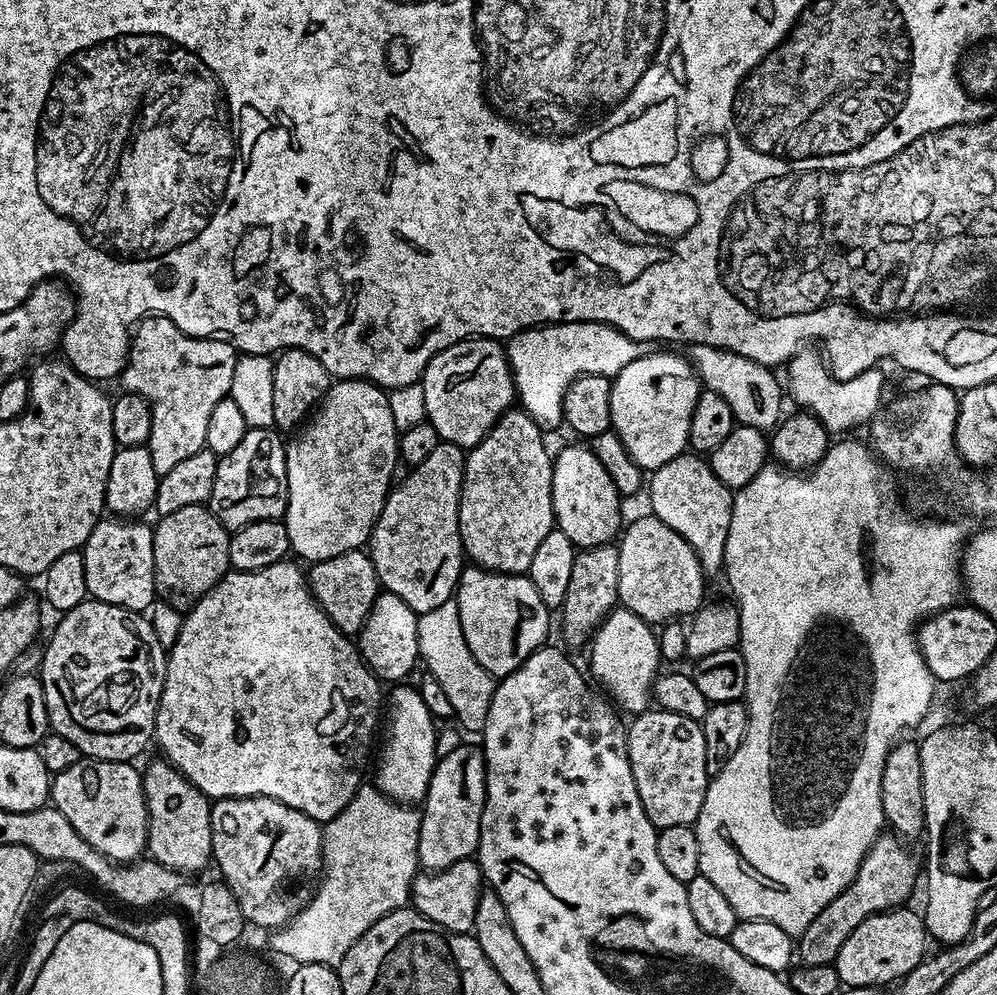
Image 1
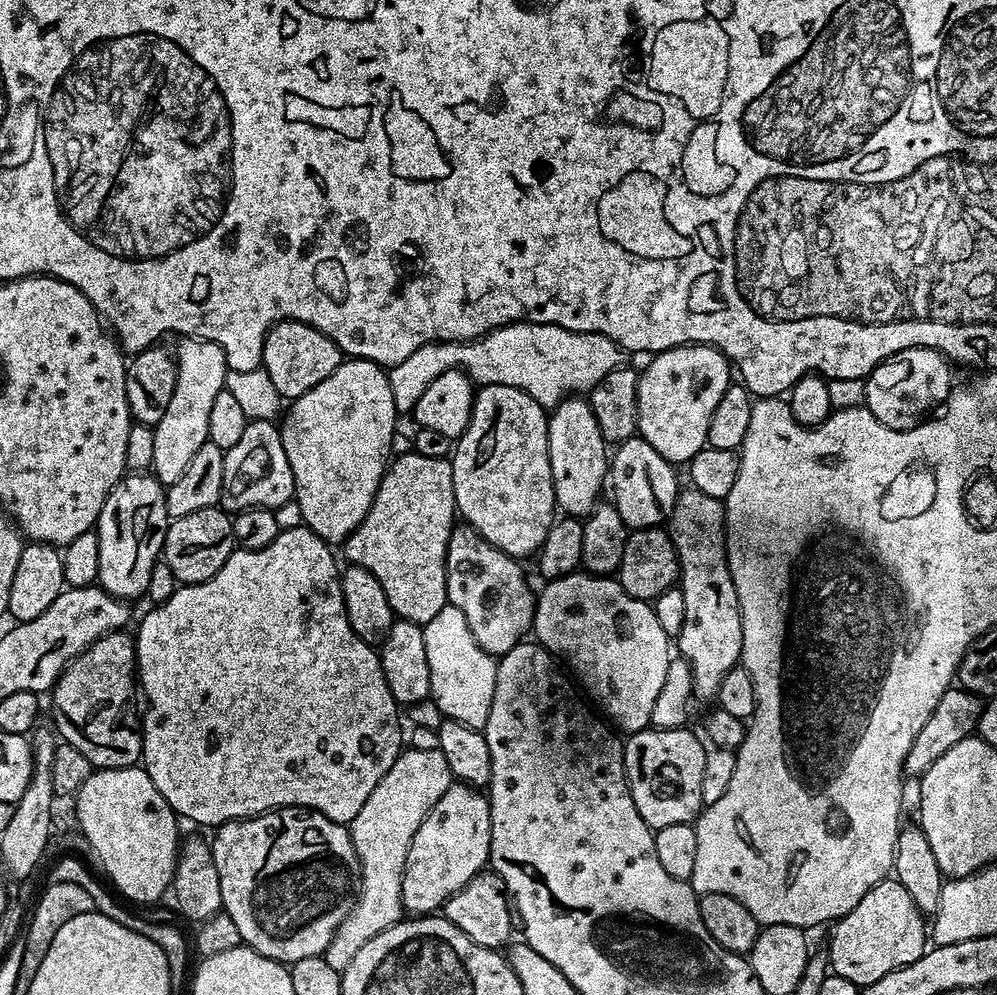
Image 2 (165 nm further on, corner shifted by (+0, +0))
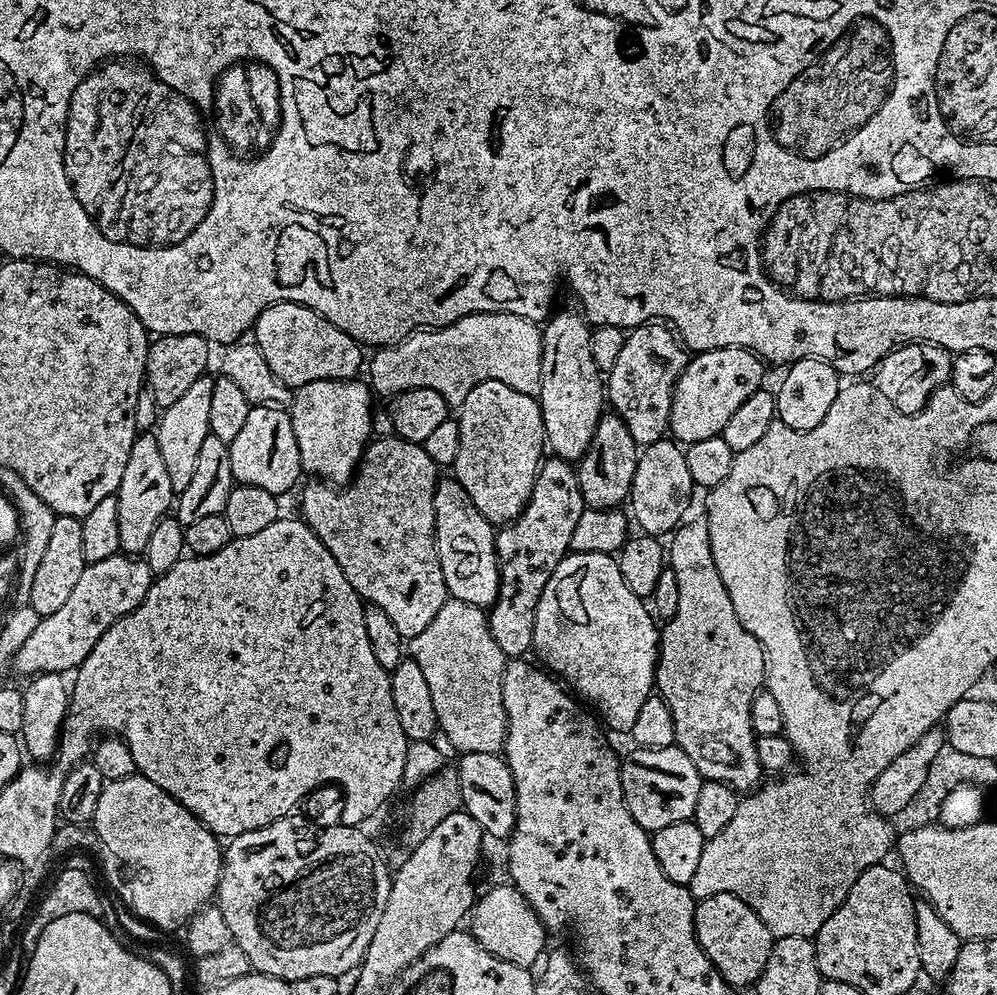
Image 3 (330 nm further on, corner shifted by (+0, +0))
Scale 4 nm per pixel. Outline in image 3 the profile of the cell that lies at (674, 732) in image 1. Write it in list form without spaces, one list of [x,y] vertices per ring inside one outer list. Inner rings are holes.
[[[637,748],[623,757],[620,766],[622,794],[634,822],[649,834],[662,830],[662,826],[674,826],[674,822],[690,820],[694,814],[694,802],[698,802],[698,790],[702,783],[700,772],[686,758],[682,749]]]

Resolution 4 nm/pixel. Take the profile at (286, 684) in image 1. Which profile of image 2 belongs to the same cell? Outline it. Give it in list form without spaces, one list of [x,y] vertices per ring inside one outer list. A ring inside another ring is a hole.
[[[307,526],[299,527],[285,527],[278,534],[278,538],[274,538],[274,542],[270,542],[270,546],[266,546],[257,552],[252,552],[249,548],[233,550],[230,558],[226,558],[226,562],[218,570],[218,574],[214,574],[209,580],[201,584],[186,584],[177,587],[175,594],[165,604],[149,607],[150,610],[145,614],[140,629],[134,632],[138,688],[141,693],[144,691],[144,696],[148,699],[148,709],[145,710],[144,716],[142,712],[142,735],[144,738],[142,767],[144,771],[150,774],[150,782],[154,782],[154,786],[158,786],[158,794],[162,794],[162,798],[166,798],[166,802],[176,811],[177,817],[184,819],[185,816],[186,819],[193,820],[196,824],[219,826],[231,820],[247,820],[250,816],[260,816],[263,812],[271,812],[278,808],[310,808],[313,812],[320,812],[326,818],[347,826],[352,823],[354,814],[358,814],[358,810],[362,810],[366,798],[370,798],[371,792],[374,791],[374,786],[378,786],[378,782],[382,782],[382,774],[386,774],[386,770],[390,770],[390,766],[394,766],[394,762],[400,757],[402,732],[400,736],[400,724],[396,721],[398,705],[396,699],[390,694],[390,686],[386,686],[386,678],[382,674],[377,649],[371,644],[362,642],[362,638],[354,631],[346,618],[346,606],[340,585],[342,572],[339,567],[336,569],[336,560],[332,557],[333,549],[328,541],[322,539],[318,534],[314,534],[314,530],[310,530]]]

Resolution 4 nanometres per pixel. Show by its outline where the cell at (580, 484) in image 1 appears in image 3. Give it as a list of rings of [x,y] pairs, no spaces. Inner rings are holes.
[[[553,311],[542,328],[542,374],[538,397],[544,439],[553,457],[579,462],[606,408],[606,380],[592,353],[593,329],[579,311]]]

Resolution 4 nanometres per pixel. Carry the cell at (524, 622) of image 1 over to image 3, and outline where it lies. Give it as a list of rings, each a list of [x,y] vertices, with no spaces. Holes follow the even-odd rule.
[[[454,478],[437,479],[434,490],[434,518],[436,519],[436,553],[442,566],[442,578],[448,587],[449,597],[473,604],[482,609],[489,609],[496,601],[500,585],[500,564],[496,561],[496,532],[494,525],[482,514],[478,514],[478,506],[466,494],[466,486]]]

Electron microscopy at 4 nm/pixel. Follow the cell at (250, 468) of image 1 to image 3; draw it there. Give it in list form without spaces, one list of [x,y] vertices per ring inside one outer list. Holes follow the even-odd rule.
[[[271,404],[249,407],[246,423],[228,445],[228,449],[232,479],[236,484],[259,486],[280,498],[283,497],[283,492],[290,491],[295,486],[296,479],[302,476],[292,418],[285,409],[274,408]]]

